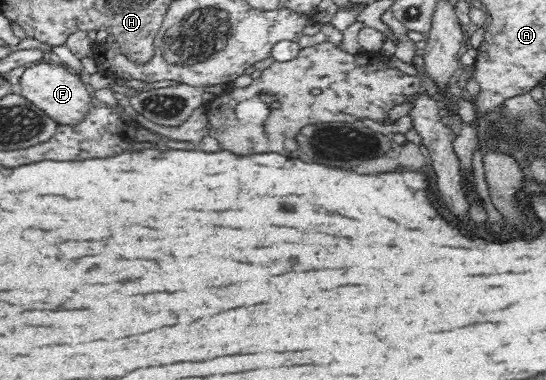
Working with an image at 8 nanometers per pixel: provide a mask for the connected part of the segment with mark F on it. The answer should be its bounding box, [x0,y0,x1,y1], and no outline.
[18,63,92,126]

